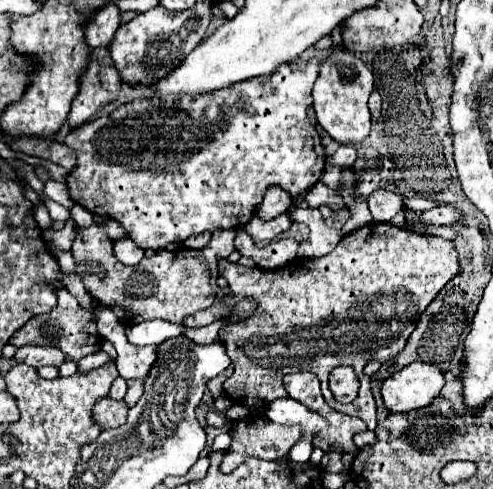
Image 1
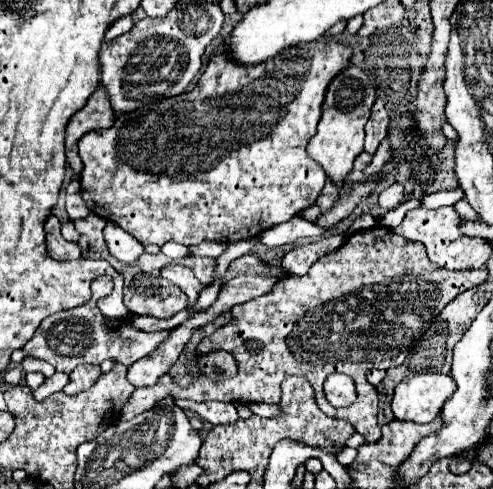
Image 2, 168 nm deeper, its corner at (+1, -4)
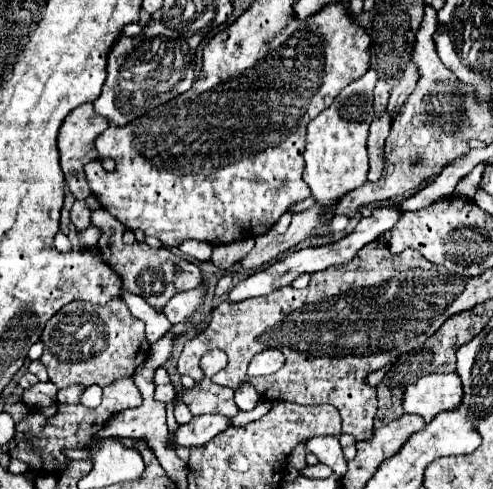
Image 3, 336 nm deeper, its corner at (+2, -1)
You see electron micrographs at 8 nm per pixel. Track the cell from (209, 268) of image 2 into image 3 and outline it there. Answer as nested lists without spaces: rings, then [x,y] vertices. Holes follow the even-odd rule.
[[[106,209],[92,211],[92,225],[102,229],[102,237],[100,237],[98,245],[96,245],[96,249],[102,255],[104,263],[112,271],[122,275],[124,277],[124,287],[128,291],[132,291],[134,295],[142,297],[150,307],[162,309],[176,293],[190,291],[190,289],[194,289],[194,287],[198,287],[202,283],[200,269],[194,263],[184,261],[182,257],[174,255],[168,249],[152,249],[152,247],[148,247],[144,243],[124,245],[122,235],[124,235],[126,227],[116,217],[112,217]],[[176,267],[180,267],[180,271],[176,271]]]

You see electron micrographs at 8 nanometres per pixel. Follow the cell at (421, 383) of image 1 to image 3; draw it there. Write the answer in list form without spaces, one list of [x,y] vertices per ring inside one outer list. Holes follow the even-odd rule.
[[[456,373],[448,375],[426,375],[420,377],[414,385],[406,387],[404,411],[420,415],[426,423],[442,411],[456,409],[462,403],[462,385]]]

